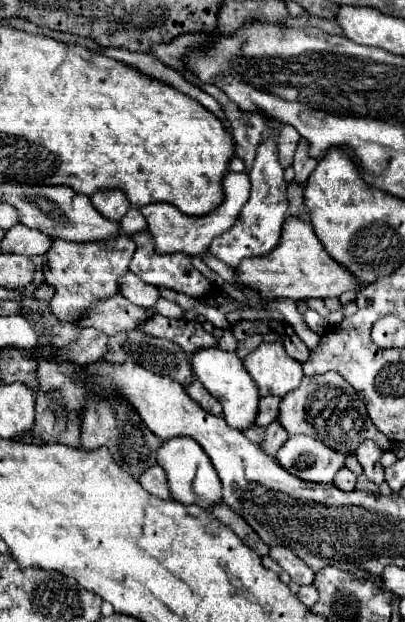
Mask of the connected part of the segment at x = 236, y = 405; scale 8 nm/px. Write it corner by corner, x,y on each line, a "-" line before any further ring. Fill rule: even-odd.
214,347
214,349
202,349
202,353
194,353
192,365
194,365
196,379
222,405
226,423
230,427
234,427
234,429
240,429
240,431
248,429
254,423
254,419
256,419
260,395
258,395
258,389
256,389
252,377
248,375
248,371
244,369
242,361
238,359
238,355
230,353
230,351
222,351
218,347

